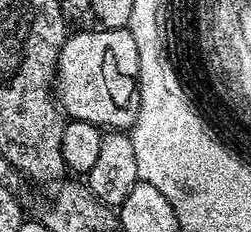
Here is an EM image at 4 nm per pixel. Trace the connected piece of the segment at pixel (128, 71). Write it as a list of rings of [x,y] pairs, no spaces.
[[[80,28],[69,33],[60,45],[60,59],[56,61],[54,75],[54,93],[56,101],[69,119],[78,122],[89,122],[108,130],[131,131],[136,123],[140,107],[140,91],[136,85],[138,80],[138,46],[134,44],[134,36],[126,28],[118,30],[86,30]]]

